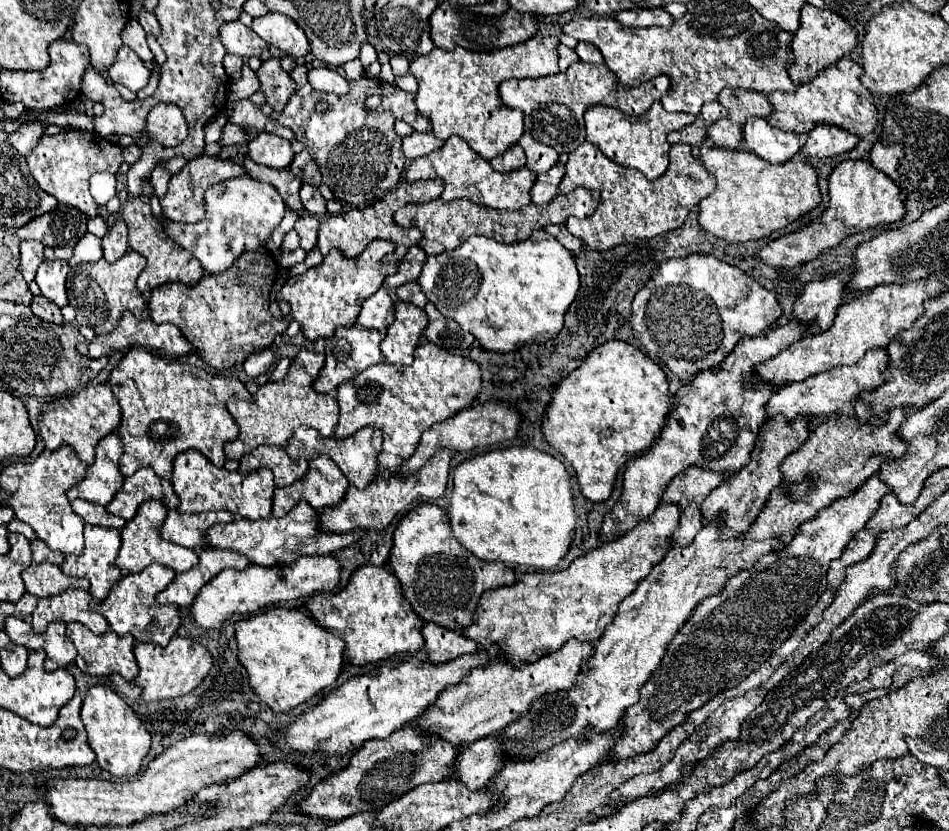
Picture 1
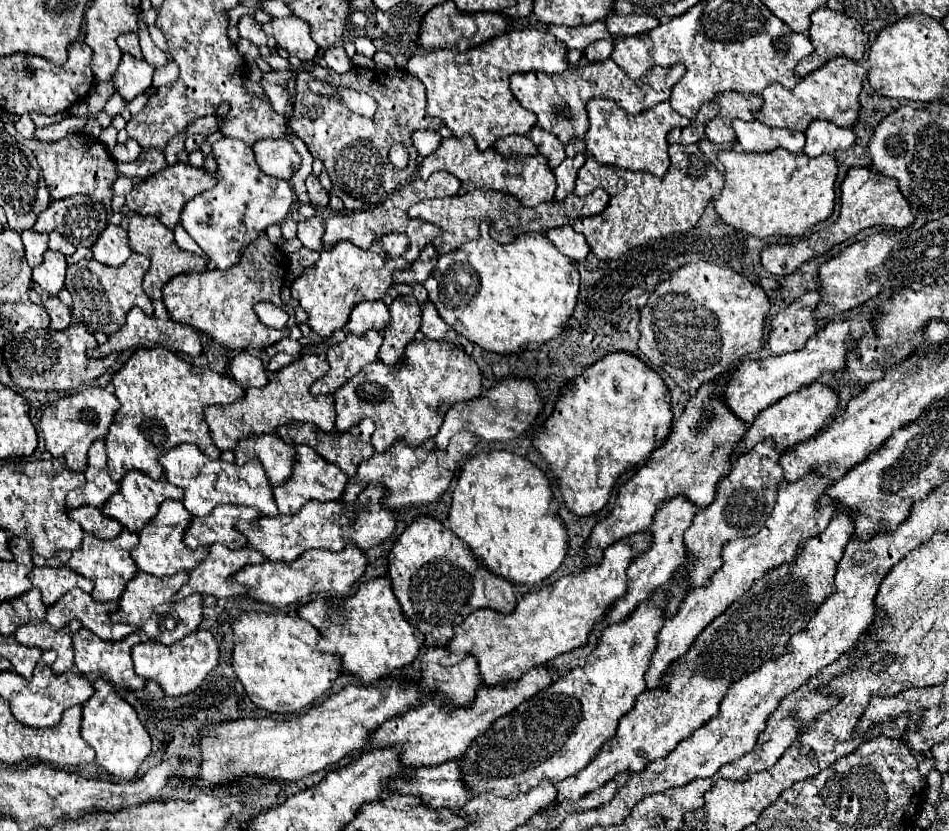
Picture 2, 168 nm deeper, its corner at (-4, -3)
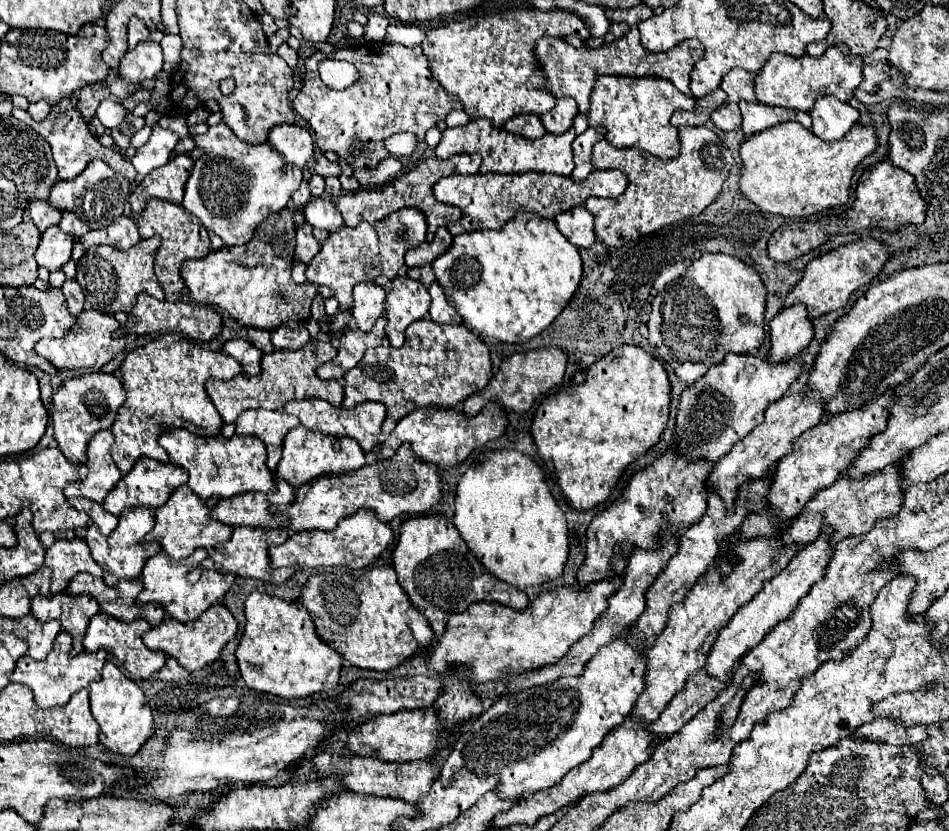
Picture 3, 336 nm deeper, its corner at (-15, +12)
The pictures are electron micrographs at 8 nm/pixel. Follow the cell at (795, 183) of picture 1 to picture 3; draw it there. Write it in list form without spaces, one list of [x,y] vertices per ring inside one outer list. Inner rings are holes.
[[[784,122],[750,136],[742,144],[740,156],[744,160],[744,168],[740,190],[764,212],[786,218],[808,218],[816,212],[844,206],[848,202],[854,170],[876,150],[876,146],[878,136],[872,126],[856,124],[844,138],[826,142],[802,124]]]

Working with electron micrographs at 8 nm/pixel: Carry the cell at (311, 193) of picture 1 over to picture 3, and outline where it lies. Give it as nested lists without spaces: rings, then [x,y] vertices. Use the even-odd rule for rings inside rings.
[[[320,156],[316,160],[316,168],[314,170],[316,170],[316,174],[320,174],[324,178],[328,178],[328,176],[340,176],[340,166],[334,164],[334,162],[328,162],[326,156]]]

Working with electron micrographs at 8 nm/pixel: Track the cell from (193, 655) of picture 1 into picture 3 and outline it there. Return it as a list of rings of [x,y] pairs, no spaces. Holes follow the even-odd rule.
[[[216,602],[198,620],[192,620],[192,622],[178,622],[172,618],[162,620],[162,624],[158,628],[152,628],[150,632],[146,632],[142,636],[142,640],[150,650],[164,650],[188,672],[194,672],[194,670],[208,666],[214,660],[218,660],[220,650],[236,636],[236,630],[238,630],[238,622],[232,616],[232,612],[222,602]]]

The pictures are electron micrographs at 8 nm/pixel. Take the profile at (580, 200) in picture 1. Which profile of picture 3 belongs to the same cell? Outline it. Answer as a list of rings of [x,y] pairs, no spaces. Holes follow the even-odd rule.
[[[592,170],[586,180],[574,182],[572,178],[564,178],[558,174],[542,174],[542,172],[526,172],[526,174],[468,174],[468,176],[450,176],[440,178],[434,186],[434,196],[438,202],[458,206],[462,210],[460,226],[464,232],[476,230],[500,230],[508,220],[512,220],[518,212],[538,214],[542,218],[556,218],[558,214],[582,206],[588,196],[598,198],[616,198],[628,186],[628,176],[620,170]]]

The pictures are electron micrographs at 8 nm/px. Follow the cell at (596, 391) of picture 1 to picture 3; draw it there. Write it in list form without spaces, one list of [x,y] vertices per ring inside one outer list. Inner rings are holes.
[[[620,346],[588,368],[586,380],[544,398],[532,420],[532,438],[542,460],[552,460],[558,486],[574,510],[590,510],[604,502],[618,484],[624,468],[648,452],[664,432],[670,408],[670,380],[664,366],[638,346]]]

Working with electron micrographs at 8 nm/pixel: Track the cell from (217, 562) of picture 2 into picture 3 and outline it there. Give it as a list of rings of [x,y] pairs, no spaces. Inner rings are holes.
[[[236,526],[234,532],[232,532],[232,538],[216,548],[208,560],[204,560],[204,564],[200,564],[200,568],[214,568],[218,572],[234,572],[238,576],[246,576],[246,578],[256,578],[256,580],[264,580],[264,582],[272,582],[274,584],[284,584],[292,574],[294,574],[294,568],[288,568],[288,570],[276,570],[268,564],[268,548],[270,546],[276,546],[276,544],[282,544],[284,540],[288,538],[288,532],[284,528],[252,528],[252,526]]]

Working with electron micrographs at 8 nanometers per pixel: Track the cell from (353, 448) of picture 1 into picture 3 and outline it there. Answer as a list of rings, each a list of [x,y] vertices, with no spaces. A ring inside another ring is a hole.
[[[310,398],[310,400],[290,400],[290,402],[284,404],[284,412],[298,416],[300,422],[304,426],[308,426],[310,430],[320,430],[320,432],[332,434],[332,436],[350,436],[350,438],[356,438],[358,444],[360,444],[360,448],[364,452],[370,452],[378,444],[378,434],[380,434],[384,416],[386,416],[384,404],[364,402],[364,404],[358,404],[352,410],[346,410],[344,406],[336,408],[336,406],[332,406],[332,404],[324,402],[324,400],[318,400],[318,398]]]

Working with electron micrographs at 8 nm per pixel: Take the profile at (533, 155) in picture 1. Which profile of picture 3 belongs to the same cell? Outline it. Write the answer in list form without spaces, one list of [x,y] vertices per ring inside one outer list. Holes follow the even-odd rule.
[[[558,98],[556,106],[550,112],[542,114],[540,118],[542,118],[542,124],[544,124],[544,128],[548,132],[564,134],[564,132],[570,130],[572,120],[574,120],[576,114],[578,114],[576,100],[572,100],[572,98]]]

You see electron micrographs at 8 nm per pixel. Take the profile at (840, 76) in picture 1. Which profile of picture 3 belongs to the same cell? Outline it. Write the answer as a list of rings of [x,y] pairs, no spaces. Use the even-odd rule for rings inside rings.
[[[838,44],[828,48],[820,58],[802,56],[794,58],[788,54],[772,54],[762,72],[756,74],[756,98],[768,106],[784,106],[794,110],[808,112],[814,106],[814,100],[824,94],[832,94],[844,102],[848,102],[862,82],[862,58],[852,56],[846,44]]]

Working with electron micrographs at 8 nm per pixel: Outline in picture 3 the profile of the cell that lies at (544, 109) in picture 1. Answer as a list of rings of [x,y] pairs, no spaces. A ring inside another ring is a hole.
[[[632,26],[626,36],[620,40],[614,40],[610,46],[600,46],[600,48],[574,48],[562,38],[544,38],[536,44],[536,56],[542,64],[542,72],[546,76],[550,92],[560,98],[560,96],[572,96],[578,102],[580,112],[588,112],[590,106],[590,92],[598,76],[602,74],[616,74],[616,76],[662,76],[670,80],[682,94],[692,96],[688,84],[690,84],[690,72],[698,58],[704,56],[704,46],[700,40],[684,40],[682,44],[666,50],[666,52],[648,52],[640,44],[638,28]]]

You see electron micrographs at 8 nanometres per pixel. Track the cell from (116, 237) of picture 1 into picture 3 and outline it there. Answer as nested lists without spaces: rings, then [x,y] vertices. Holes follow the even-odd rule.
[[[120,216],[104,230],[90,230],[90,232],[86,232],[82,238],[78,238],[78,242],[82,242],[86,248],[108,244],[112,248],[128,250],[136,242],[140,242],[140,234],[138,234],[138,228],[136,228],[132,218]]]

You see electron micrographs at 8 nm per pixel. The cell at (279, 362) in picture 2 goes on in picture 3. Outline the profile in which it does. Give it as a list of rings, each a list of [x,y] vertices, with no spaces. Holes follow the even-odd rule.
[[[284,322],[272,332],[272,344],[276,350],[298,350],[310,340],[304,322]]]

